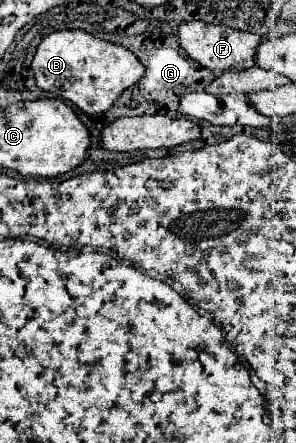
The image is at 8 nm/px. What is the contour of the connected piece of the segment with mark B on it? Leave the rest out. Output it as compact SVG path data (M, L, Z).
M57 30L57 32L43 36L41 44L37 46L31 70L35 72L35 82L37 82L39 90L51 92L55 96L61 96L61 98L73 102L85 114L107 112L113 106L113 102L123 94L123 90L133 86L145 72L143 64L137 60L137 56L131 50L111 44L111 42L105 42L101 38L95 38L83 30Z

